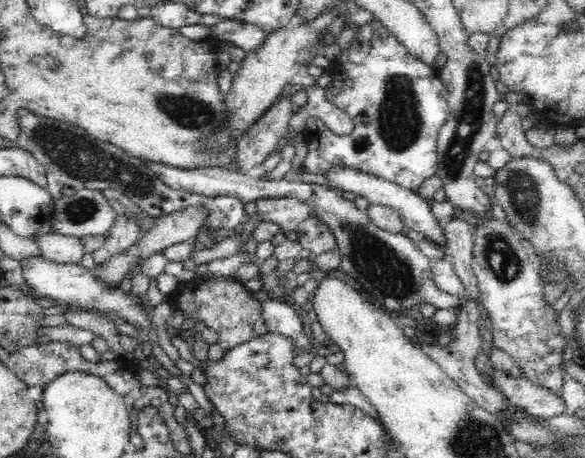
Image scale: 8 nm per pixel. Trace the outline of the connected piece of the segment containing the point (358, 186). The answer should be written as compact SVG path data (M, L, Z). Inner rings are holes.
M329 168L324 173L324 177L327 177L330 183L337 187L337 190L335 190L337 193L351 191L351 193L355 193L357 196L365 197L371 204L386 205L396 209L405 227L420 233L425 238L427 237L428 240L437 245L437 248L446 248L448 242L445 238L444 230L441 228L440 223L437 222L437 218L435 218L427 200L423 199L417 192L401 187L392 181L350 168Z

